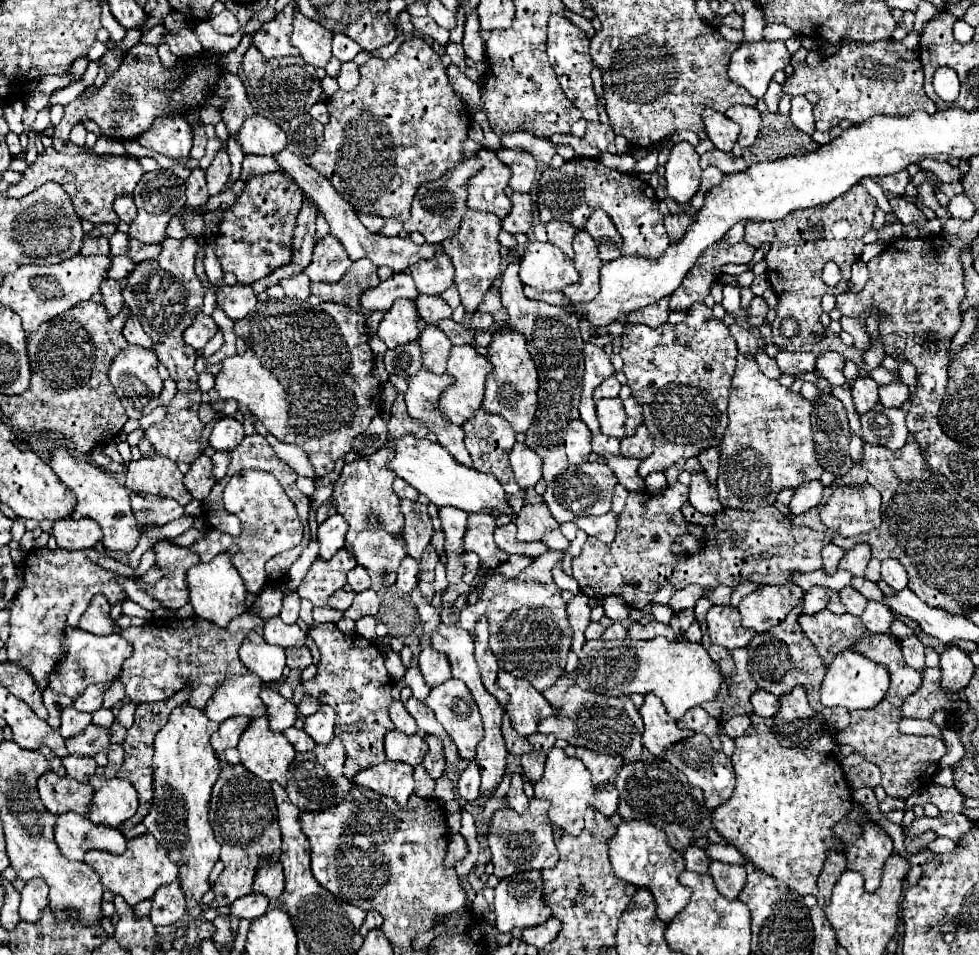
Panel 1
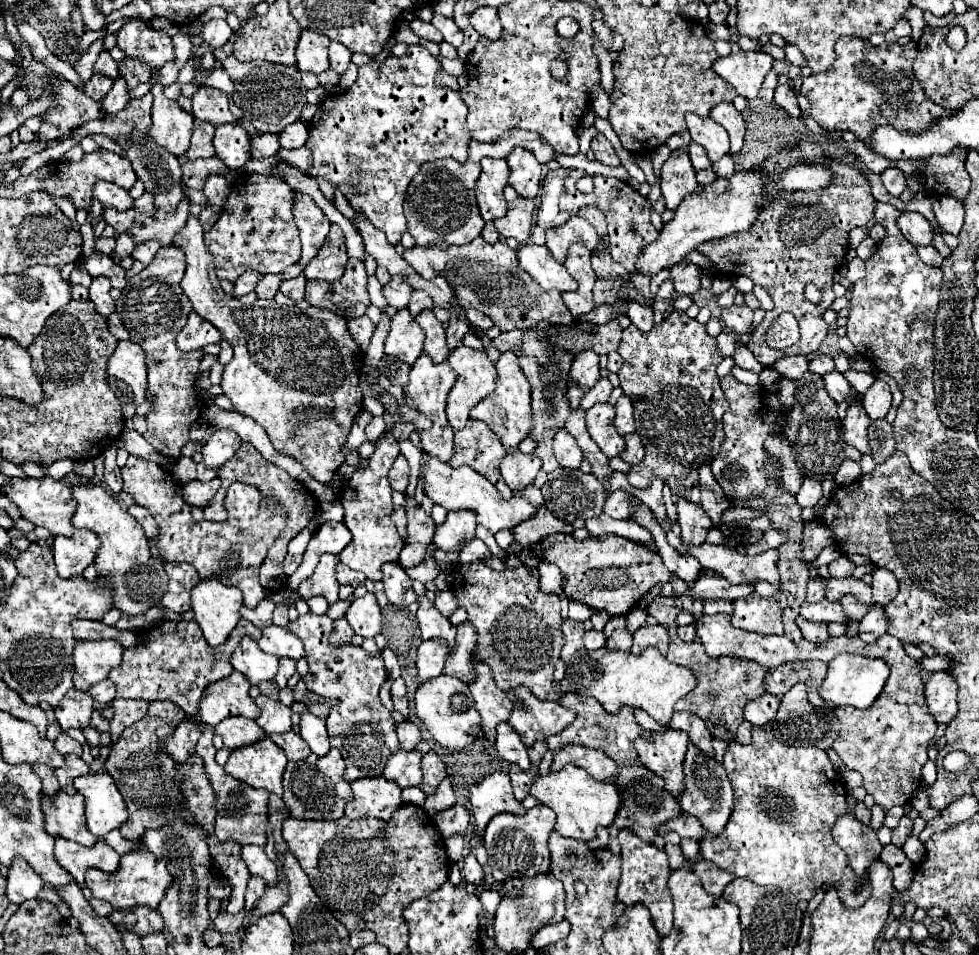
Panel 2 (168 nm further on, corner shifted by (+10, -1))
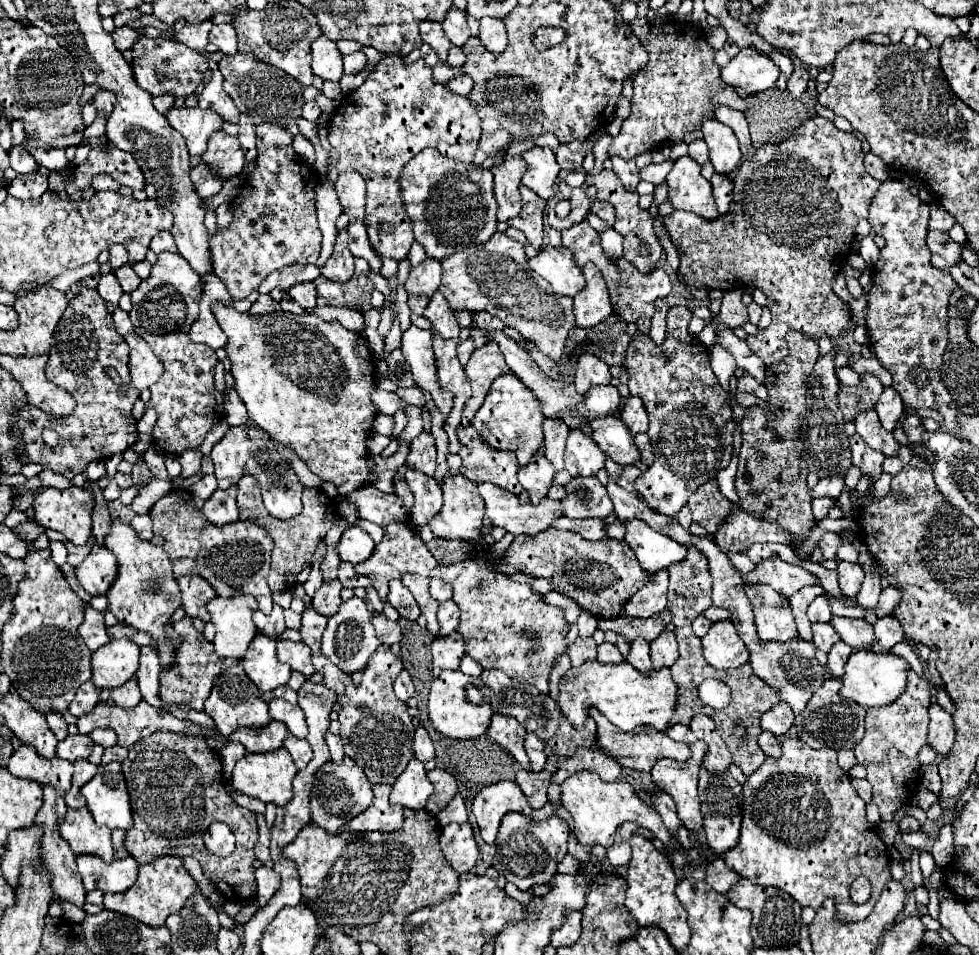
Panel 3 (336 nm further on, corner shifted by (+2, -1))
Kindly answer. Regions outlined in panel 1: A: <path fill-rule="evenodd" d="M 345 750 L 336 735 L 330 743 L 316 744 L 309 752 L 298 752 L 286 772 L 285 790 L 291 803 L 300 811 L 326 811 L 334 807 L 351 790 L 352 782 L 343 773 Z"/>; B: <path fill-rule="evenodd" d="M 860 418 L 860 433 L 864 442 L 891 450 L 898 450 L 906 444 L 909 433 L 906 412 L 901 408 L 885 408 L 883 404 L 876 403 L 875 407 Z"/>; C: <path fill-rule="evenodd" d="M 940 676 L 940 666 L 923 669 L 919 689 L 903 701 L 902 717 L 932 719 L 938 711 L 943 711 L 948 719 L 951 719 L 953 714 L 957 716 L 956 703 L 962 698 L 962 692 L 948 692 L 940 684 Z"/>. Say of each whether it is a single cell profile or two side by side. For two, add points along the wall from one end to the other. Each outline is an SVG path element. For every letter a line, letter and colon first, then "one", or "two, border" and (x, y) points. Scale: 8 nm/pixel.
A: one
B: one
C: one

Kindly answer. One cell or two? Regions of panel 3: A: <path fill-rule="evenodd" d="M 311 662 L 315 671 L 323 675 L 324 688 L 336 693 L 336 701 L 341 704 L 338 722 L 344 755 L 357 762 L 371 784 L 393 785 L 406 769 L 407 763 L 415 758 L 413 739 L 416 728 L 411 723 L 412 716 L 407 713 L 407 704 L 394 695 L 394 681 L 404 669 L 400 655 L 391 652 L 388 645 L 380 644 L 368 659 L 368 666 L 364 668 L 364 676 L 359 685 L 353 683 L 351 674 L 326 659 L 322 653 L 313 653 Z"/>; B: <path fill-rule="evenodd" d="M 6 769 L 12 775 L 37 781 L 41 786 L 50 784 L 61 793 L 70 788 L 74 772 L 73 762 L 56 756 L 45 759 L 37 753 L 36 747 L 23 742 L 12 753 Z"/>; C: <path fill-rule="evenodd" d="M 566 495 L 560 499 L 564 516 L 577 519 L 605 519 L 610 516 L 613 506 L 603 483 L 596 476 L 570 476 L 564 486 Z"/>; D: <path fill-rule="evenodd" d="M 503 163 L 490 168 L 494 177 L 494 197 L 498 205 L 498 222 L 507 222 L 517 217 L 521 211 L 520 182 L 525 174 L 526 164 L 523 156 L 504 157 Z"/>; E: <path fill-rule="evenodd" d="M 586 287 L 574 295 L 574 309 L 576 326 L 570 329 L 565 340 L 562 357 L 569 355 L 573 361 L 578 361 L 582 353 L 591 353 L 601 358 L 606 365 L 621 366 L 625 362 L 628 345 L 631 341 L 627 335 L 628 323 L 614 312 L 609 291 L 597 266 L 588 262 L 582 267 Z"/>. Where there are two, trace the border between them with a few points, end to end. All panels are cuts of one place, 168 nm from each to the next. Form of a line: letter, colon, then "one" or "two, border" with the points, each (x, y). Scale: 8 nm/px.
A: one
B: one
C: one
D: one
E: two, border (613, 312), (592, 326), (576, 326)

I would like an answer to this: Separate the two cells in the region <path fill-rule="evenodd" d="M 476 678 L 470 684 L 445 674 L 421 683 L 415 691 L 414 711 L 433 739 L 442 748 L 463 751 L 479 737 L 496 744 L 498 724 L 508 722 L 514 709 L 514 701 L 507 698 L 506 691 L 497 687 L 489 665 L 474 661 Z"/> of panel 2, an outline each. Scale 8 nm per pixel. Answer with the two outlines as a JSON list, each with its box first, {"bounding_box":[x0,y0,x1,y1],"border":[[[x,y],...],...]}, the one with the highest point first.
[{"bounding_box":[468,661,514,745],"border":[[[474,661],[474,669],[476,678],[468,687],[482,717],[482,737],[495,745],[497,725],[509,721],[514,701],[507,698],[506,691],[497,687],[489,665]]]},{"bounding_box":[414,674,482,751],"border":[[[442,674],[418,686],[414,695],[416,703],[414,711],[442,748],[463,751],[464,748],[468,748],[474,744],[475,740],[482,737],[482,717],[477,712],[468,684],[456,677]]]}]

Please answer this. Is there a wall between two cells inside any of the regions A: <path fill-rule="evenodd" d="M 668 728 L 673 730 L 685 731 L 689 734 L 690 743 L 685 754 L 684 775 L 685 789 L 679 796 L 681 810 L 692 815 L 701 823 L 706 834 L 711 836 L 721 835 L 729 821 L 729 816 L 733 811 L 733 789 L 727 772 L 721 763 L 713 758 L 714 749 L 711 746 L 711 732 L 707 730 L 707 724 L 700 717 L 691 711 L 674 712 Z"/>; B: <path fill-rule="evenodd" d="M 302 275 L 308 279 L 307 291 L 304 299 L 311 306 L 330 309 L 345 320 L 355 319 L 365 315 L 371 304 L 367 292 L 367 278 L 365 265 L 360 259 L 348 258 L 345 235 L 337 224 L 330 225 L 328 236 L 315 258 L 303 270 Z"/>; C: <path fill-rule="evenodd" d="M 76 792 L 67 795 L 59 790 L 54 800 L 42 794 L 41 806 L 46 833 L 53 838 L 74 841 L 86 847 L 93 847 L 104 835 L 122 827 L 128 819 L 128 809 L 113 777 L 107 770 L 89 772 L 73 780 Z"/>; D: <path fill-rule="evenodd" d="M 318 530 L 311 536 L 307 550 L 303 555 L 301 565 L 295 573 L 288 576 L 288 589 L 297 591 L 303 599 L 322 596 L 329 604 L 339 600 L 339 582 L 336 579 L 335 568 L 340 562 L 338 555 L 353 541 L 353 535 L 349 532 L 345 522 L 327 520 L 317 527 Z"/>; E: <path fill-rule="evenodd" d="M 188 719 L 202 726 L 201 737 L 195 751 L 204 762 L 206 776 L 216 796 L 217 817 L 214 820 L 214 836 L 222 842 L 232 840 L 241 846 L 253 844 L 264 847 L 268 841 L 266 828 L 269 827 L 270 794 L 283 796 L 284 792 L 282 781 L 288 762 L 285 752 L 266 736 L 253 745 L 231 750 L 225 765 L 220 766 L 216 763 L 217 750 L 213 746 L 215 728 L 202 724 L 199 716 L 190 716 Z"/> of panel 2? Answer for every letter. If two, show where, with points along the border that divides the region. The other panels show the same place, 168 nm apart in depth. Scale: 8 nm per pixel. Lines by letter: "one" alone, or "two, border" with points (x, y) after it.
A: two, border (690, 742), (701, 750), (712, 758)
B: two, border (348, 258), (342, 275), (337, 280), (331, 282), (317, 279), (308, 280)
C: two, border (76, 792), (83, 798), (85, 824), (88, 830), (100, 838)
D: two, border (337, 556), (324, 553), (319, 558), (312, 572), (295, 588), (296, 590)
E: two, border (224, 766), (224, 769), (232, 776), (250, 786), (263, 788), (269, 794)

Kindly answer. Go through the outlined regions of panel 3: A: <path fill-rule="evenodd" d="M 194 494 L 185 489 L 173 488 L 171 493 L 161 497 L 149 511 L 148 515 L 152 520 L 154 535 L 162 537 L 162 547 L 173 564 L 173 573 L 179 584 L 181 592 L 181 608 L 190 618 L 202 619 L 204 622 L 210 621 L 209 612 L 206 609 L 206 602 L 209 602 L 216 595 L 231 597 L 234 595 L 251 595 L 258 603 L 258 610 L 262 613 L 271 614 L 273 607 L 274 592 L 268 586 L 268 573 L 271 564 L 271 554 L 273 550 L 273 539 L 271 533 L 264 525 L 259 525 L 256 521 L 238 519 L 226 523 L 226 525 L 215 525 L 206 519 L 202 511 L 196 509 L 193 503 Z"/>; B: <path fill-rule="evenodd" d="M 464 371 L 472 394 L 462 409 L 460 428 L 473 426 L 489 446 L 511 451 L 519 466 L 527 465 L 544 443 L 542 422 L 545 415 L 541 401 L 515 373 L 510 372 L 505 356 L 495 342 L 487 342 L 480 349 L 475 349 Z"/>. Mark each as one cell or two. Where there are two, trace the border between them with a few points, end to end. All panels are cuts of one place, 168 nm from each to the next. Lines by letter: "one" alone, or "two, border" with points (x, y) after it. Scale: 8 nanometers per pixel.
A: two, border (177, 581), (184, 574), (195, 573), (200, 575), (217, 594)
B: two, border (510, 372), (501, 373), (492, 381), (478, 411), (470, 420), (471, 425)

